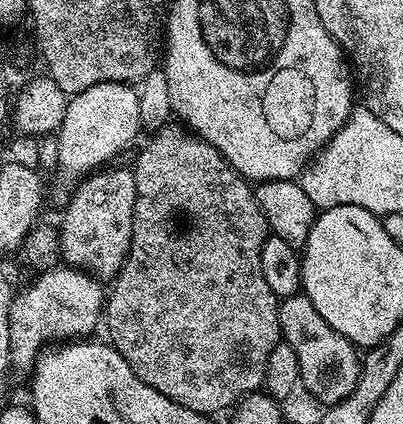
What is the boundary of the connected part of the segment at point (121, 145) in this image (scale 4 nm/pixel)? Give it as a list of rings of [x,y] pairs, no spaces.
[[[104,82],[69,98],[66,115],[56,132],[56,191],[67,196],[84,178],[103,168],[110,159],[124,150],[141,132],[141,113],[138,111],[139,92],[129,84]]]

